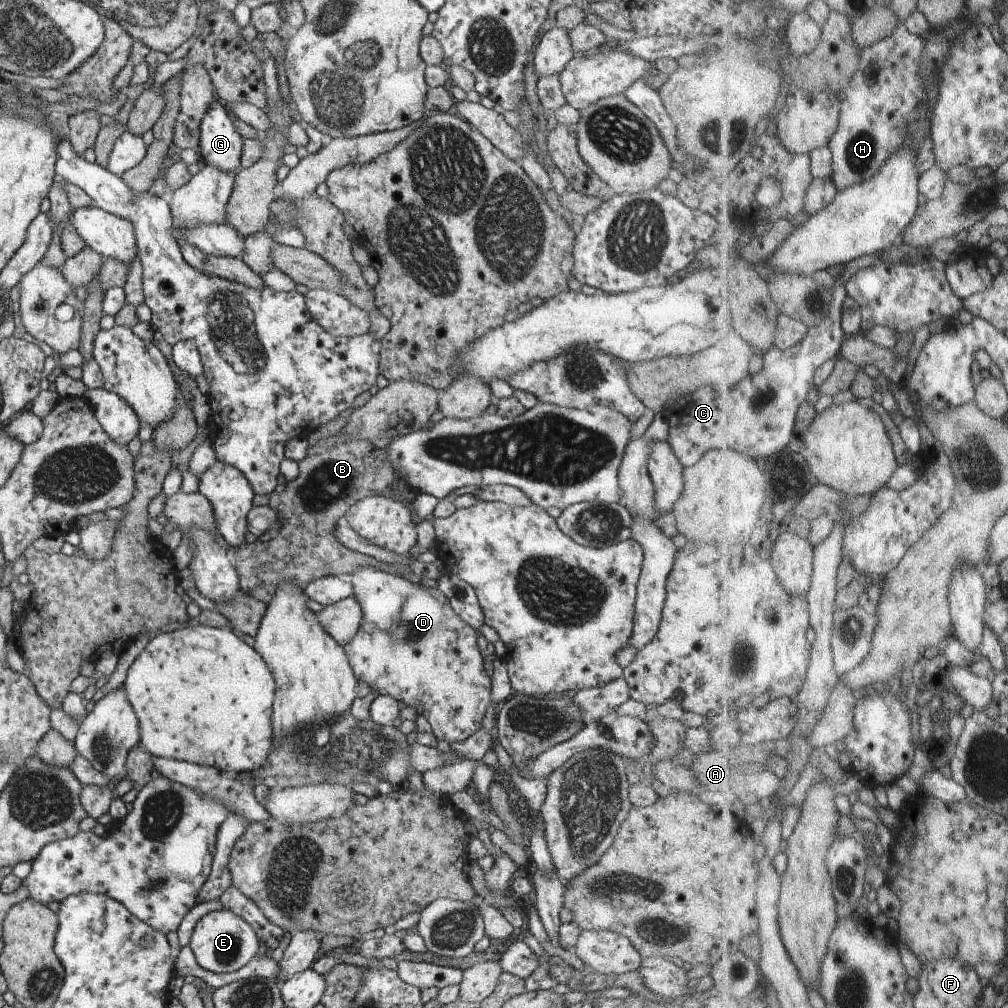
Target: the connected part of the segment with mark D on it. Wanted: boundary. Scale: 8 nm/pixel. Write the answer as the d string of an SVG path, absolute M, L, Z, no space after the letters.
M370 564L366 567L362 566L357 571L351 574L350 582L353 584L354 598L358 599L360 603L363 617L361 620L360 628L354 635L354 638L343 645L346 651L350 666L356 678L368 682L372 690L378 690L379 695L388 695L395 698L402 707L413 706L416 708L417 713L426 716L428 722L431 724L432 732L439 741L448 741L453 746L467 739L471 734L474 734L480 727L483 726L483 718L491 703L491 678L484 669L484 661L487 661L483 652L483 642L480 632L466 624L458 613L452 608L447 596L438 588L427 588L420 583L414 583L408 579L400 578L391 573L384 573L375 569Z

